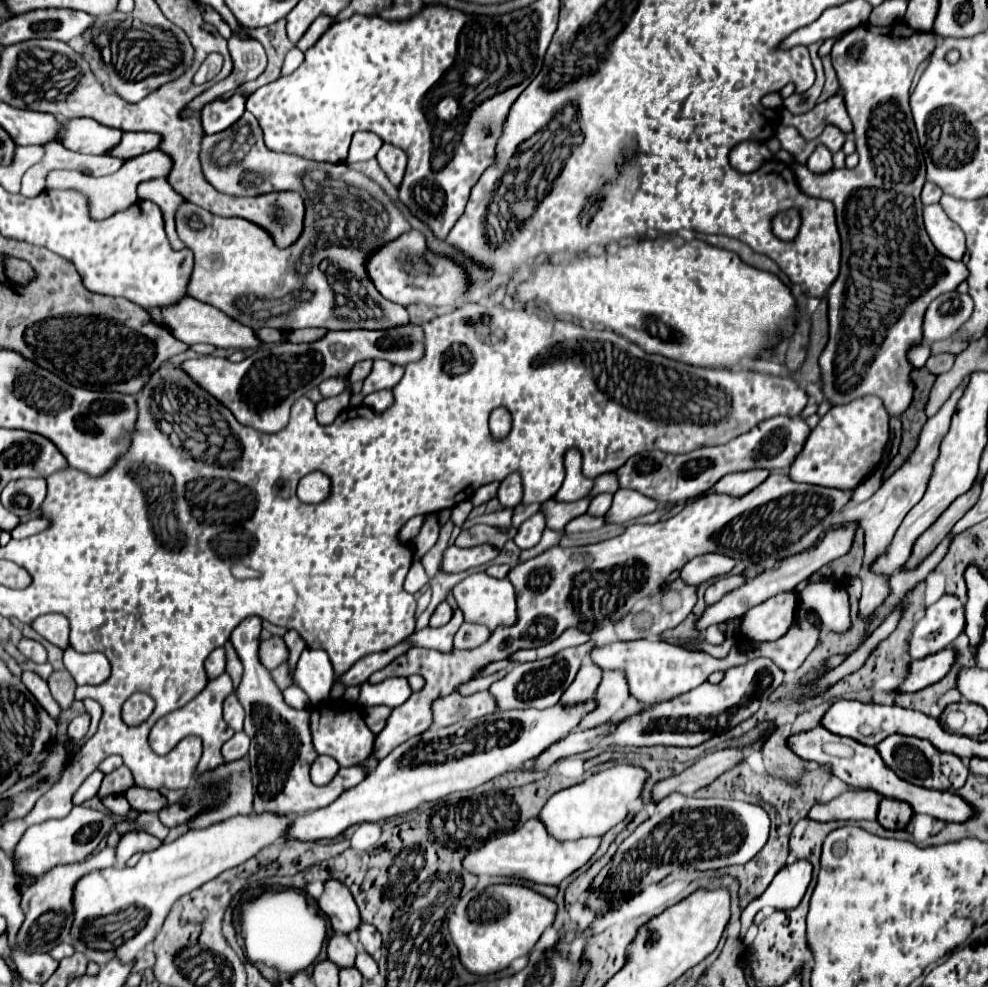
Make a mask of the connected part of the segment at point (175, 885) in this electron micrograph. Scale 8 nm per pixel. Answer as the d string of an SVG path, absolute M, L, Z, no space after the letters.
M272 812L228 818L226 822L216 822L202 830L188 830L178 840L174 840L170 844L162 844L158 850L142 854L140 862L134 868L104 868L104 870L84 876L76 884L76 890L74 890L76 914L74 914L74 924L72 924L70 936L74 940L76 950L82 952L90 962L96 962L98 966L108 964L114 956L118 956L122 964L132 962L142 950L146 950L154 942L158 930L164 924L164 918L168 916L172 904L180 896L196 890L198 886L216 878L224 870L244 864L246 860L256 856L262 848L284 838L288 834L290 824L292 824L292 820L288 816L272 814Z

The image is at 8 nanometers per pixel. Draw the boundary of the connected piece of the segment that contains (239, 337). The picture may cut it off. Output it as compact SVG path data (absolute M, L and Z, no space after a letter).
M182 298L172 306L160 308L160 324L170 330L174 338L180 342L192 346L198 342L212 344L216 348L256 348L260 346L260 340L254 336L254 330L248 326L240 326L240 322L232 322L226 314L220 314L214 306L208 306L204 302L196 302L194 298Z

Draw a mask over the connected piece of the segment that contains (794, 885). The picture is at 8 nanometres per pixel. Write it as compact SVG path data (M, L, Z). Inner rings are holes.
M804 859L780 868L768 890L760 898L756 898L756 902L752 902L750 906L766 904L776 910L796 908L806 894L806 888L812 880L812 871L812 864Z

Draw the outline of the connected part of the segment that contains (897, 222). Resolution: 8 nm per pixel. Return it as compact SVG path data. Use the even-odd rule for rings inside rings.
M903 22L883 27L868 23L838 38L830 56L848 116L854 124L856 150L860 162L852 170L830 170L822 176L812 174L806 166L794 166L798 188L804 194L830 200L836 206L838 232L842 238L840 276L826 294L830 340L824 352L820 354L822 392L834 404L848 404L864 394L876 394L884 400L884 406L890 416L900 416L912 402L912 366L906 354L910 344L922 340L922 318L924 310L928 308L928 302L932 302L944 292L956 290L956 286L968 278L968 268L964 266L964 262L952 262L950 258L942 258L940 252L932 246L922 224L920 190L926 182L926 166L908 98L916 68L922 60L932 54L936 40L938 38L932 32L916 32ZM856 190L864 190L874 196L850 198ZM882 192L888 194L888 198L882 198Z

